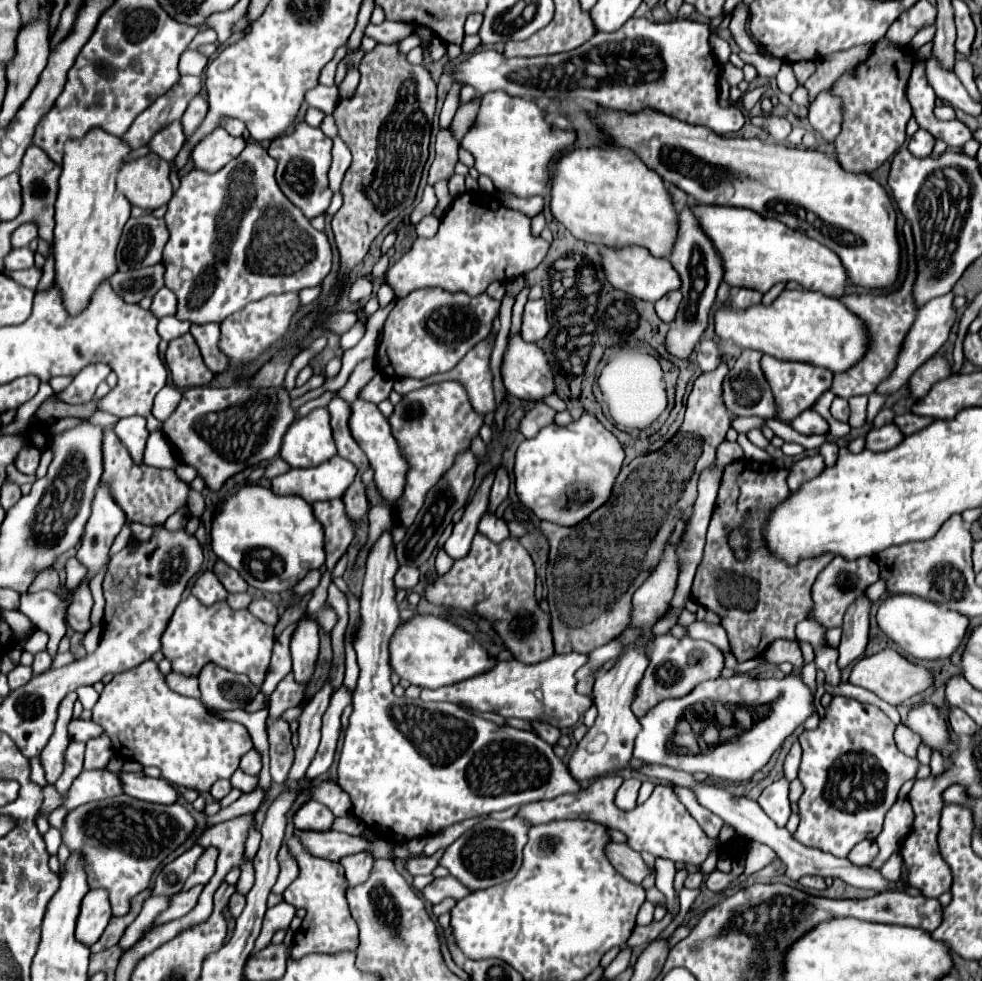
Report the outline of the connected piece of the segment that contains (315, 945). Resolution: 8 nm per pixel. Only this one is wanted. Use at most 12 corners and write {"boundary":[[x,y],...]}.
{"boundary":[[288,847],[300,875],[284,901],[308,911],[292,957],[358,947],[342,865]]}

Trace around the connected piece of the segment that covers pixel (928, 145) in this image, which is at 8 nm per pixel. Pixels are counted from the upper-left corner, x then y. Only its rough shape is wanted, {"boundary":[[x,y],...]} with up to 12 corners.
{"boundary":[[918,129],[908,143],[916,157],[928,157],[934,149],[934,137]]}

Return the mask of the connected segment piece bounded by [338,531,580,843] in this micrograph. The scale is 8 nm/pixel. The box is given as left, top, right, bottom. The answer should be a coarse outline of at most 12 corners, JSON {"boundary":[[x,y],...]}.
{"boundary":[[392,535],[374,543],[338,763],[404,843],[580,787],[536,733],[392,693]]}

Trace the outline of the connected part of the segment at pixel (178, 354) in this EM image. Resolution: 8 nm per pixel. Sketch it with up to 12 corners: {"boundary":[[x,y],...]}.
{"boundary":[[190,333],[172,339],[166,367],[180,389],[208,385],[204,365]]}

